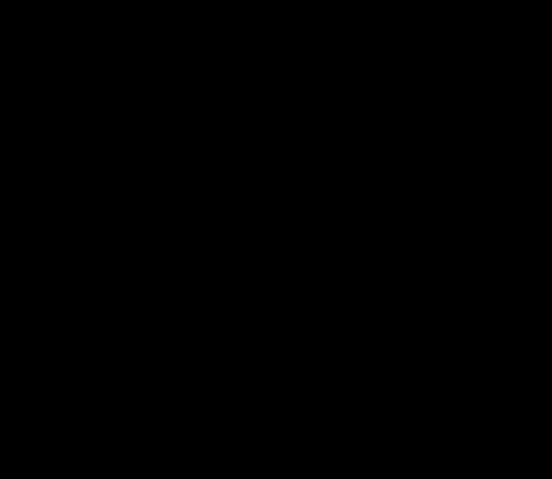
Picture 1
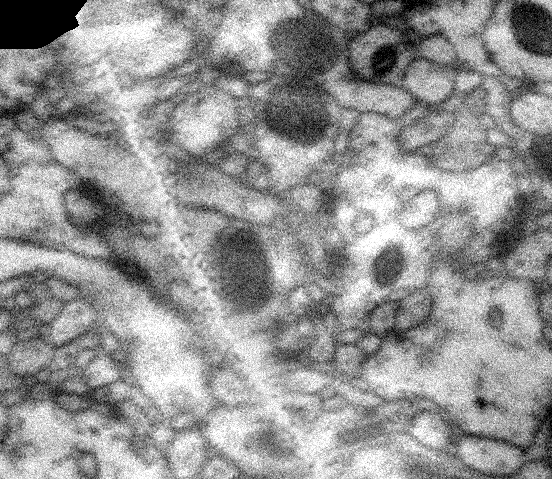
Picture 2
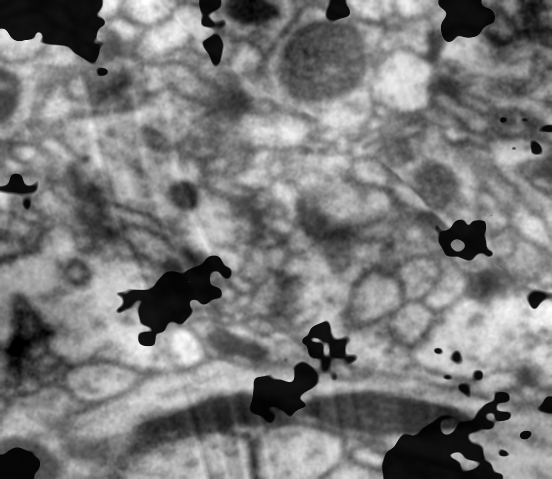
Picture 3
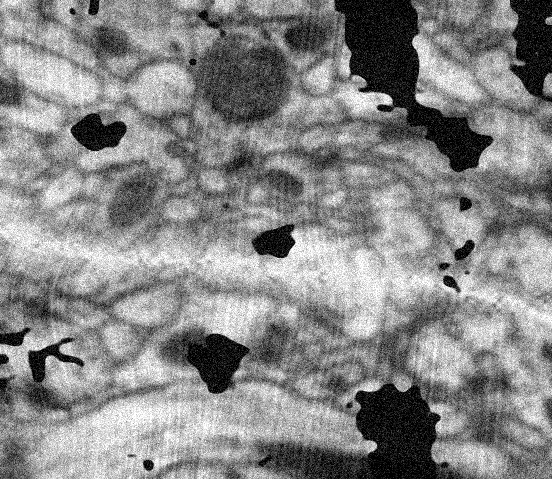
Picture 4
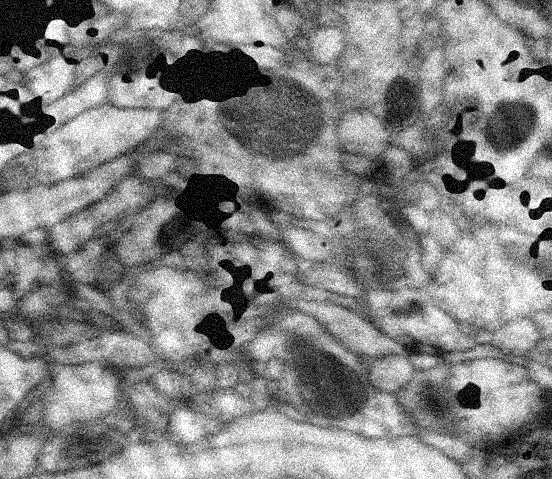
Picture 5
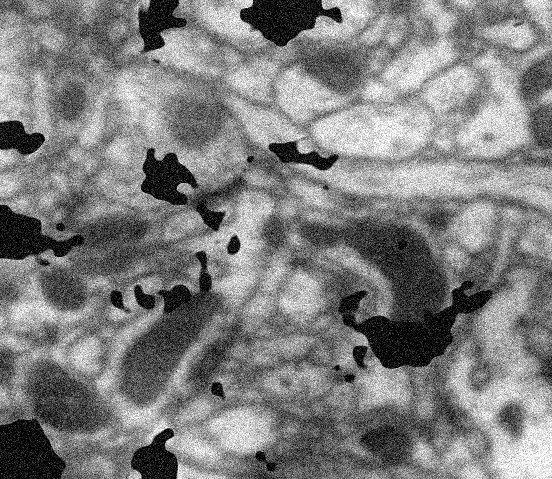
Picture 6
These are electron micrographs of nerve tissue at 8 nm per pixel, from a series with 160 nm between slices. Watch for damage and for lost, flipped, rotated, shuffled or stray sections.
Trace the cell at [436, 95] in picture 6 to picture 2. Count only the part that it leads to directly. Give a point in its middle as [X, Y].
[535, 113]

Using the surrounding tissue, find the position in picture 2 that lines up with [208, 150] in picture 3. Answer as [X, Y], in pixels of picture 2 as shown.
[359, 230]

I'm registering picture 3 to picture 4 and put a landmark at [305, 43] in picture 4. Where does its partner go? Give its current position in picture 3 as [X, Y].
[267, 14]

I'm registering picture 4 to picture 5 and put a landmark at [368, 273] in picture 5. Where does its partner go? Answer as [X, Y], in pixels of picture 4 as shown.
[142, 224]

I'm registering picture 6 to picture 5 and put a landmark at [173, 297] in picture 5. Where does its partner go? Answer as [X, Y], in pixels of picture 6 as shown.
[301, 283]

